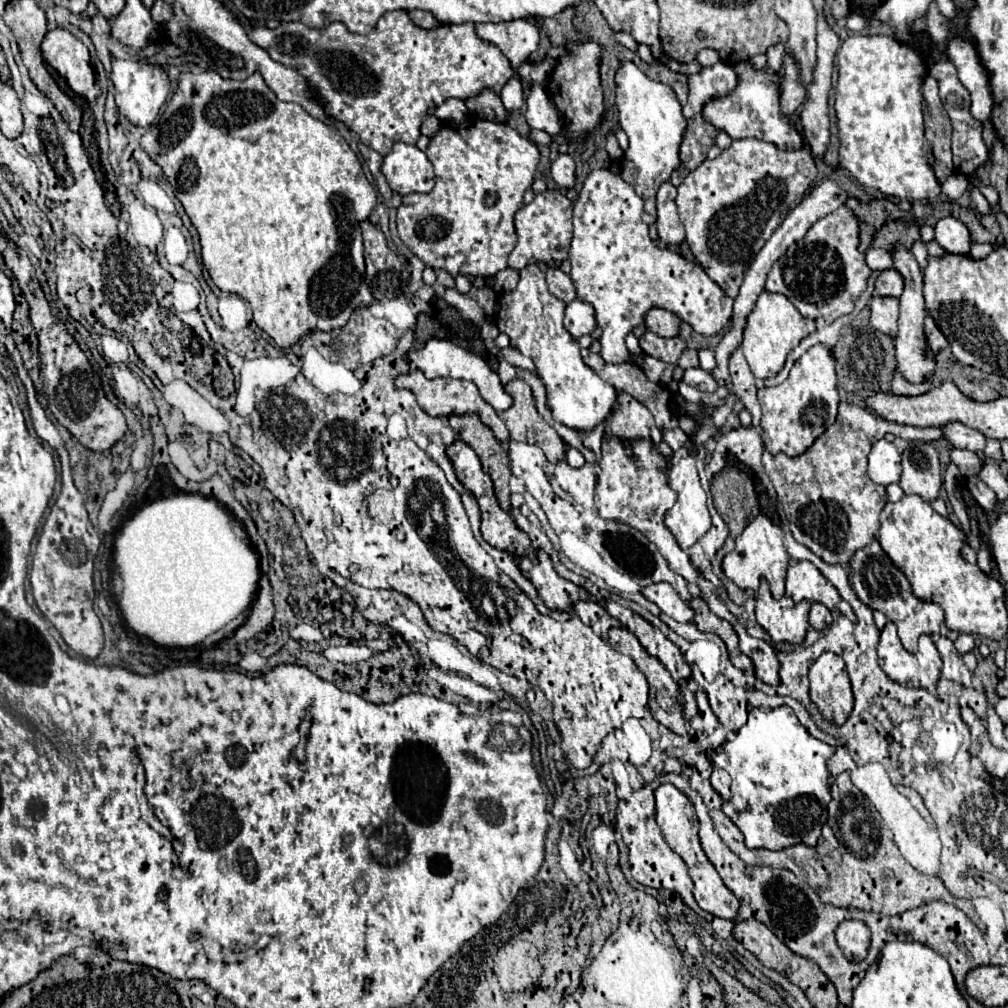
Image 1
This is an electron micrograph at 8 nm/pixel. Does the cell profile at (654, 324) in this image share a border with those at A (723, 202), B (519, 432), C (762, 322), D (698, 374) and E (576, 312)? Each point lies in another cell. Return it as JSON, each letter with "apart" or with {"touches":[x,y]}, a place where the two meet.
{"A":"apart","B":"apart","C":"apart","D":"apart","E":"apart"}

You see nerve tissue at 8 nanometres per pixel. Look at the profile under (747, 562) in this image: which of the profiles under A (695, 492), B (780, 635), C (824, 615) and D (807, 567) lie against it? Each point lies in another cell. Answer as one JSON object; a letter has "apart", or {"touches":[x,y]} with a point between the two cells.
{"A":"apart","B":{"touches":[769,588]},"C":"apart","D":{"touches":[785,577]}}

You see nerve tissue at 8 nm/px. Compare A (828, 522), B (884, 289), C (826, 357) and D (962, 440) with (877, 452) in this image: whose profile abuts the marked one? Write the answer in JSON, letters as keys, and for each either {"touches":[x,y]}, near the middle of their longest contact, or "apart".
{"A":{"touches":[866,465]},"B":"apart","C":"apart","D":"apart"}

